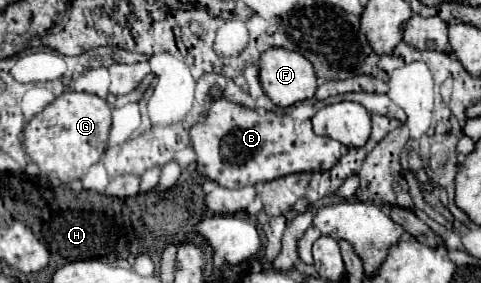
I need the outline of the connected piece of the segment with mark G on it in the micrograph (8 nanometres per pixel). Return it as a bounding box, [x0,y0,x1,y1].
[23,90,111,182]

